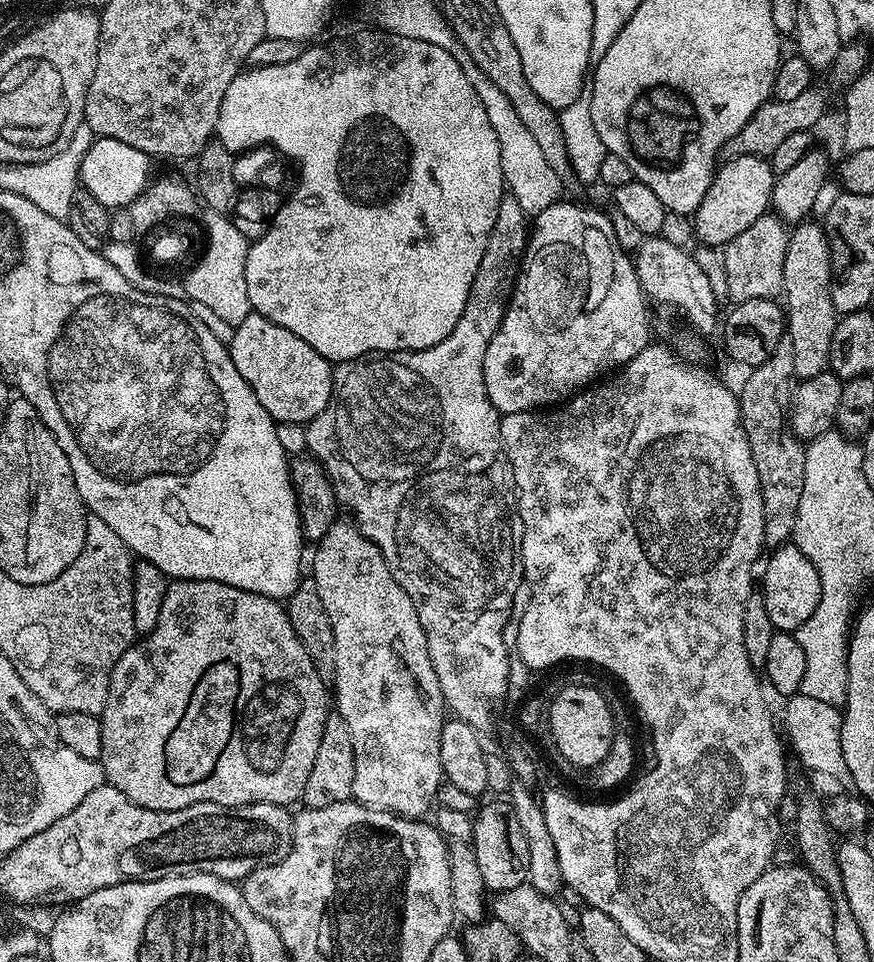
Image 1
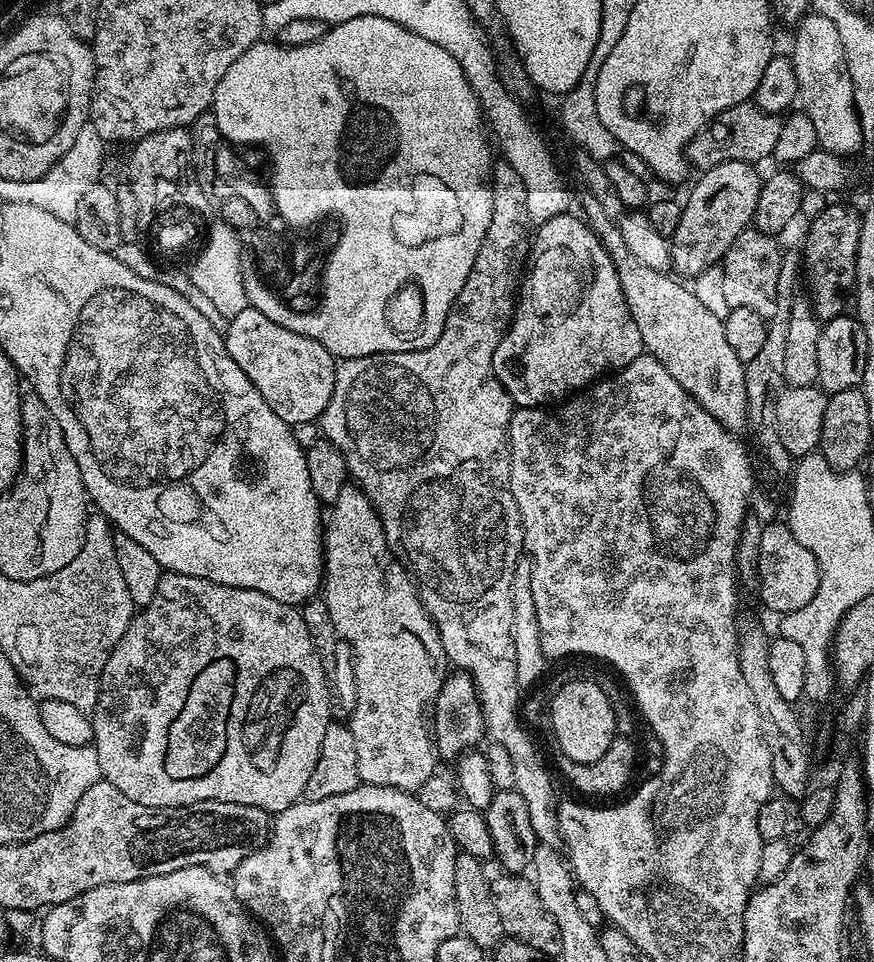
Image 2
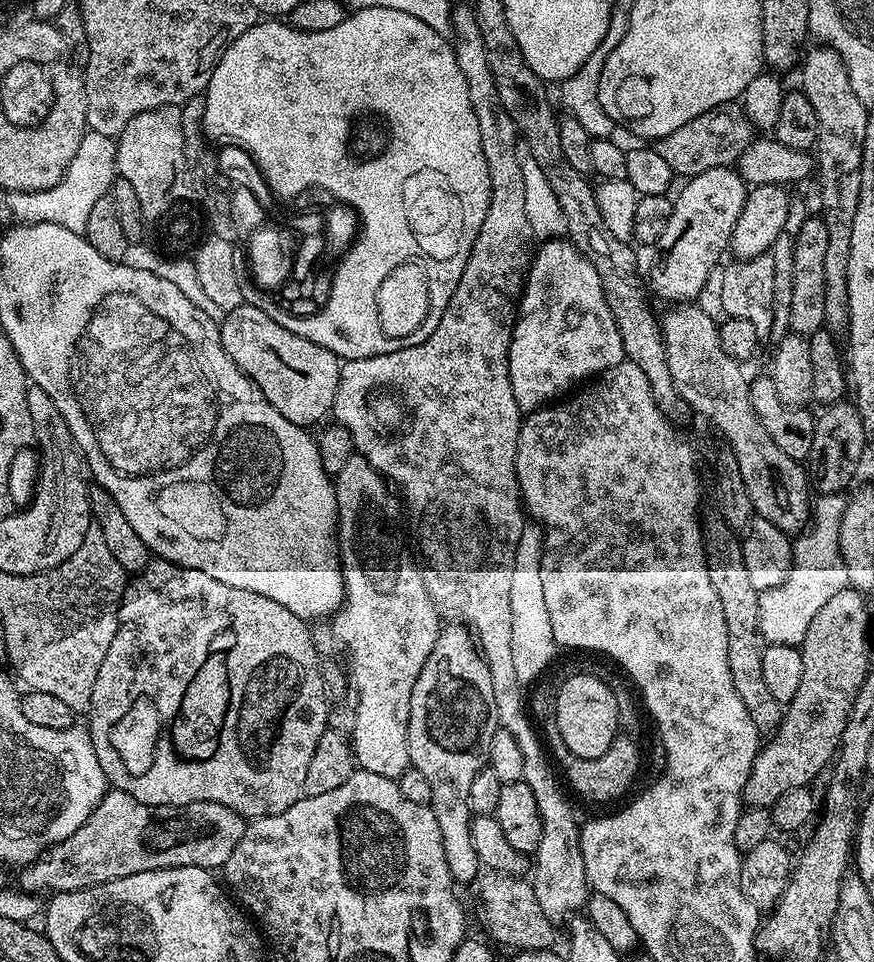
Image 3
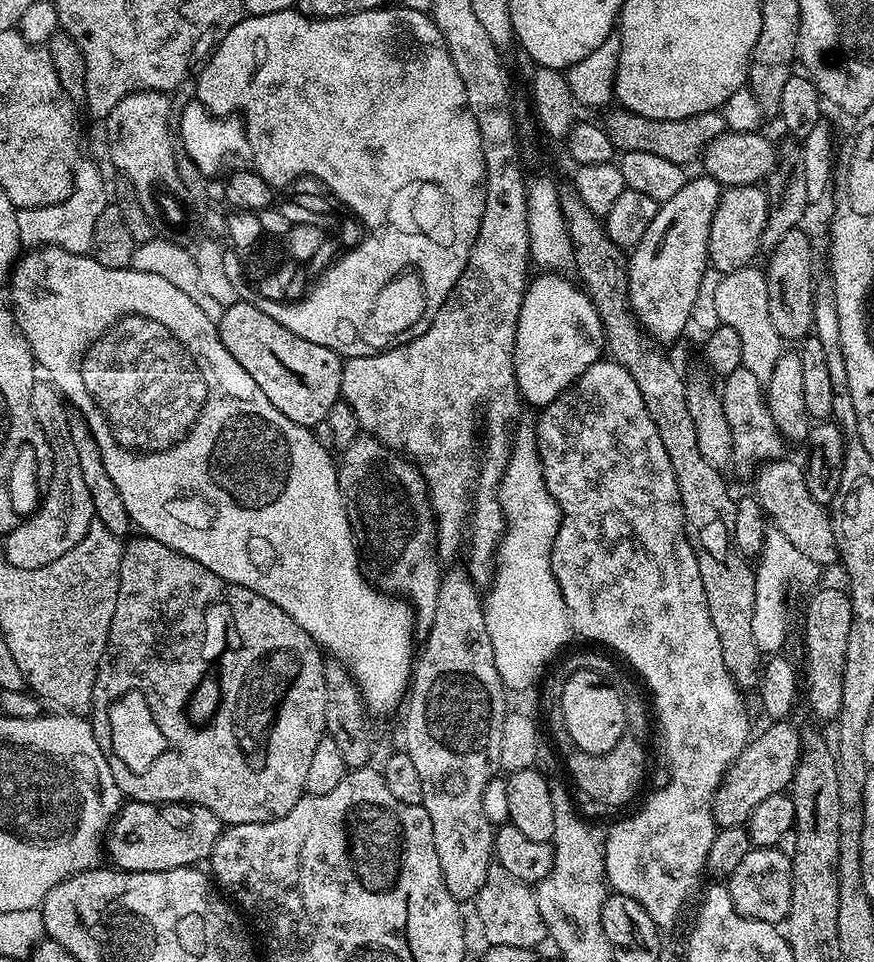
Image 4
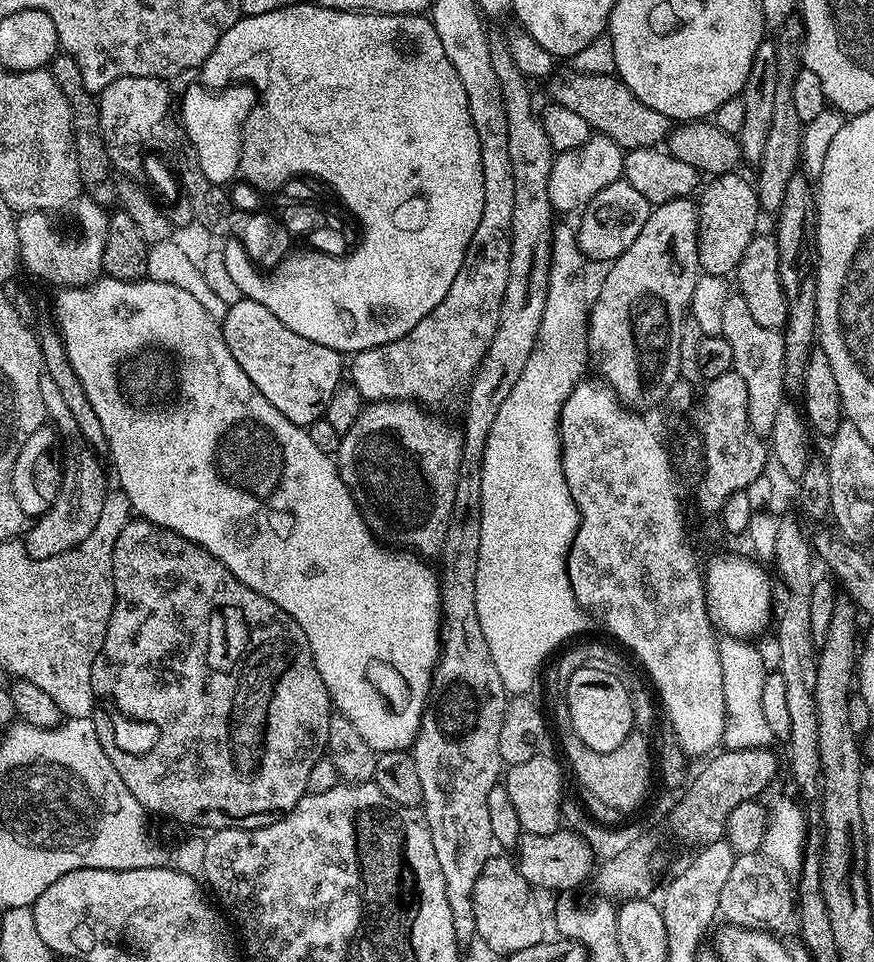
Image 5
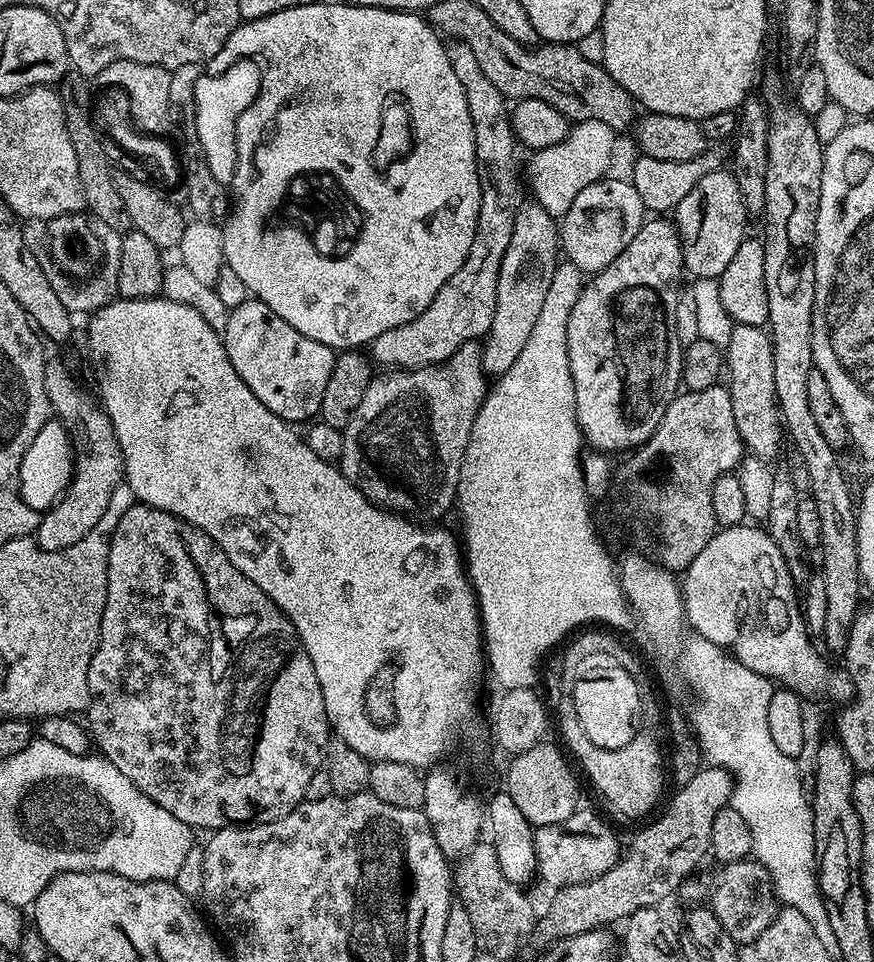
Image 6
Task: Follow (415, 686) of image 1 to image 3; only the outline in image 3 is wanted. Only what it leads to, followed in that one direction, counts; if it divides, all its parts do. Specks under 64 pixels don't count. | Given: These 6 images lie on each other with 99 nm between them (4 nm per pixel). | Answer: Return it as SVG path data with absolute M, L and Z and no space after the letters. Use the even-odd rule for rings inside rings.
M354 454L350 458L350 462L346 462L346 466L342 466L342 470L338 470L338 474L334 478L334 483L336 485L336 535L338 537L338 551L340 553L340 569L342 570L342 578L344 579L344 603L341 604L340 611L331 617L330 623L337 641L346 649L347 655L348 652L352 655L350 680L354 685L354 704L356 700L356 705L354 705L356 717L354 718L354 726L350 733L352 753L356 755L357 765L363 771L370 774L382 774L382 778L396 780L403 772L407 772L410 767L410 750L408 749L410 694L418 682L418 674L422 674L422 668L426 666L426 660L430 658L430 654L434 650L434 644L438 642L442 627L442 617L436 608L435 602L430 598L426 587L426 576L422 571L421 565L418 563L417 557L411 551L408 553L404 549L406 532L401 527L402 500L394 491L393 485L385 480L378 470L374 470L374 466L370 466L370 462L366 462L364 456L359 454Z

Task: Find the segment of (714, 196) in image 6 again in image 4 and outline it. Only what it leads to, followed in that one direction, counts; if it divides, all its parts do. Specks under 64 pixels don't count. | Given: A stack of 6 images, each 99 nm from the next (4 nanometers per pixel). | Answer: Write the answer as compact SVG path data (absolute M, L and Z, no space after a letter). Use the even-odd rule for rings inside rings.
M751 184L724 188L718 210L714 210L714 222L710 222L709 265L721 274L749 267L755 261L752 259L761 251L760 239L766 229L768 210L768 194L763 187Z

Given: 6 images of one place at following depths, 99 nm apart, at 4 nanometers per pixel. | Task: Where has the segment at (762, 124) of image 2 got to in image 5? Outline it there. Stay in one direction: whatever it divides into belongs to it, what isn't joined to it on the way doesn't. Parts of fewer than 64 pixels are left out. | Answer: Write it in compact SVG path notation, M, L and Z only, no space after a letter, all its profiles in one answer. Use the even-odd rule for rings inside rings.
M567 70L559 76L553 75L547 81L546 87L550 95L551 103L566 106L566 110L574 110L574 114L586 118L586 122L592 127L593 133L610 138L619 148L654 148L663 145L667 141L669 132L672 131L673 121L666 118L666 114L658 114L658 110L650 110L646 102L639 100L634 93L625 86L615 75L599 76L598 74L586 74L575 70Z

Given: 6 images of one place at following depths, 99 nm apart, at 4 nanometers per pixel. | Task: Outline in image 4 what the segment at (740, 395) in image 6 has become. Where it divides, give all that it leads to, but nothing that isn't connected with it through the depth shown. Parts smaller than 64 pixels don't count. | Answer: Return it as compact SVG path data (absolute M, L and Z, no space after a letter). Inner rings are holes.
M756 266L725 272L720 277L714 299L720 323L737 331L742 341L742 367L750 370L754 378L767 382L774 374L774 366L782 351L782 338L774 322L770 322L767 275L761 269L759 272Z

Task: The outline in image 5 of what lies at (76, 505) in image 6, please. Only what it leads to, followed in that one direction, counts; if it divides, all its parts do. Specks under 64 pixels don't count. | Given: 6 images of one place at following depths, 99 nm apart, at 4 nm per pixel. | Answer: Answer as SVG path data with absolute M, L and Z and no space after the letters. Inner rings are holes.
M48 375L42 378L42 402L45 413L58 429L63 444L65 440L64 460L62 458L62 479L55 503L52 503L29 527L22 540L31 560L54 558L54 554L62 554L86 542L86 538L90 538L90 530L94 530L94 526L98 526L98 518L102 518L102 506L110 488L110 485L104 481L104 468L96 457L99 455L82 438L78 430L78 422L74 422L74 414L66 410L66 402L62 402L62 394L58 394L58 386L54 386L54 378Z

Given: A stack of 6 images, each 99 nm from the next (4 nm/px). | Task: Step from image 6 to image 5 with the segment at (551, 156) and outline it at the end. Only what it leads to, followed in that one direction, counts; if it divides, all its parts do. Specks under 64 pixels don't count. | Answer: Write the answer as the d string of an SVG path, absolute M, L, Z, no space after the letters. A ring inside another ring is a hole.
M594 134L581 148L559 153L550 170L550 202L557 213L579 213L606 186L621 179L624 174L625 149L619 148L610 138Z

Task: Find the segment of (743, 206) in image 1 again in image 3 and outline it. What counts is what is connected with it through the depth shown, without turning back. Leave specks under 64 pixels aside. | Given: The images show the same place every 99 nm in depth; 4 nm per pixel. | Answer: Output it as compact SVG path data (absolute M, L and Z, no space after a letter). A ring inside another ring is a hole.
M729 166L726 168L715 168L714 170L706 170L706 174L698 174L697 176L691 177L687 181L688 184L680 192L680 197L675 197L674 203L672 205L672 213L670 214L670 222L666 222L666 228L664 233L660 235L659 243L664 244L664 260L660 260L652 268L652 284L650 280L650 288L657 292L664 300L672 300L668 302L692 302L697 299L702 290L702 286L706 286L706 278L710 278L710 274L717 271L718 265L716 264L720 260L720 255L723 252L727 253L730 248L730 241L732 238L732 227L734 222L738 222L738 214L742 214L742 206L746 202L748 197L749 185L744 183L744 179L740 177L739 171L735 167Z

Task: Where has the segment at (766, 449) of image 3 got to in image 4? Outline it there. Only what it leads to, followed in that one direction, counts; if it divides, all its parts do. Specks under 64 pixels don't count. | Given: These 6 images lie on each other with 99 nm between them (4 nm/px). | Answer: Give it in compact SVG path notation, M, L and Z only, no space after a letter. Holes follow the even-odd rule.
M781 458L770 460L759 465L755 473L756 489L754 495L763 510L765 517L770 521L777 533L785 536L795 548L798 554L802 554L813 566L820 564L836 564L836 535L832 529L832 518L829 509L819 504L810 496L806 488L804 469L798 463Z

